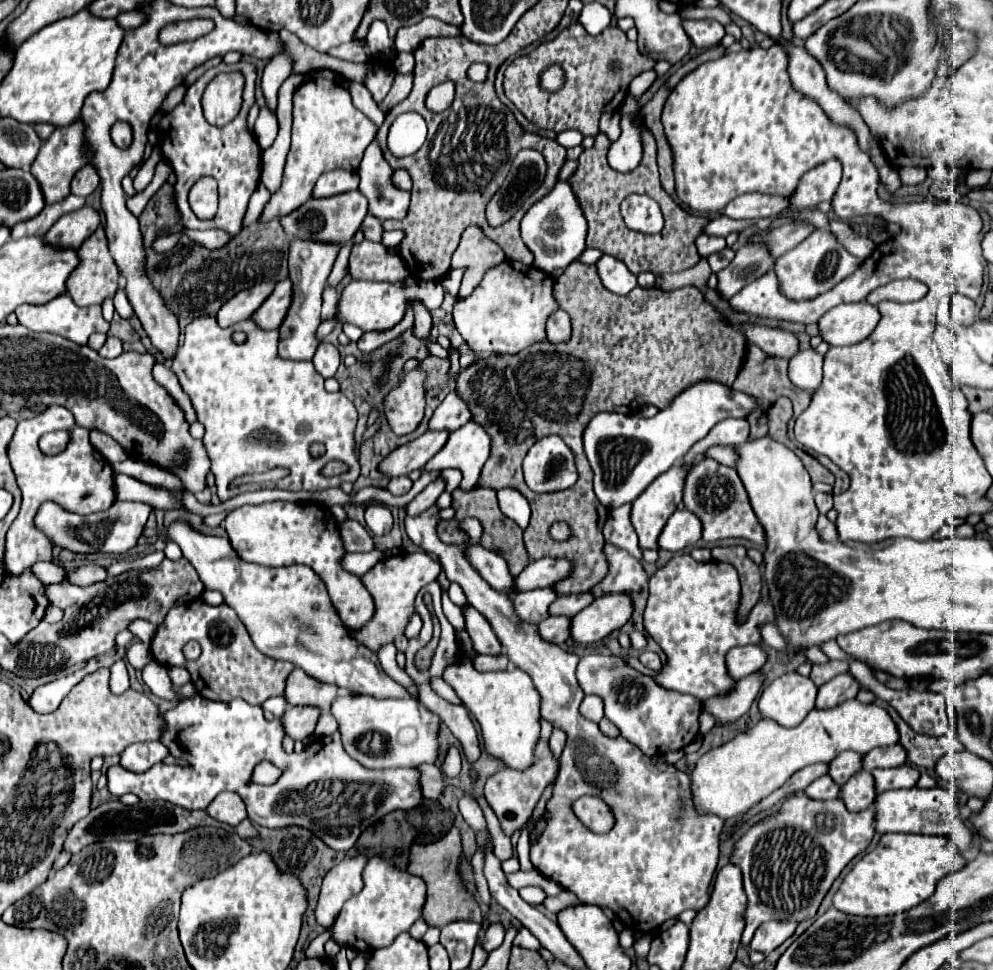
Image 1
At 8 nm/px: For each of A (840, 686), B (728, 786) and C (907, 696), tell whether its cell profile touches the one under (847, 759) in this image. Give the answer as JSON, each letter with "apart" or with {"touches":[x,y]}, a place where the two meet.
{"A":"apart","B":{"touches":[848,750]},"C":"apart"}

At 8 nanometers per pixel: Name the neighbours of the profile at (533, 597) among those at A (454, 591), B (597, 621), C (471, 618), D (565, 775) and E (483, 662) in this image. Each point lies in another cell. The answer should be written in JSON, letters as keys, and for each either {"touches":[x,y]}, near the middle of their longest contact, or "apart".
{"A":"apart","B":"apart","C":"apart","D":{"touches":[519,619]},"E":"apart"}

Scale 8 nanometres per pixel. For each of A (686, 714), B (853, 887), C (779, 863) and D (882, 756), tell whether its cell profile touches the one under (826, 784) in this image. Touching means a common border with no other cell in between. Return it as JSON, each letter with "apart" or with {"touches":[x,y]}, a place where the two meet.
{"A":"apart","B":"apart","C":{"touches":[820,799]},"D":"apart"}

